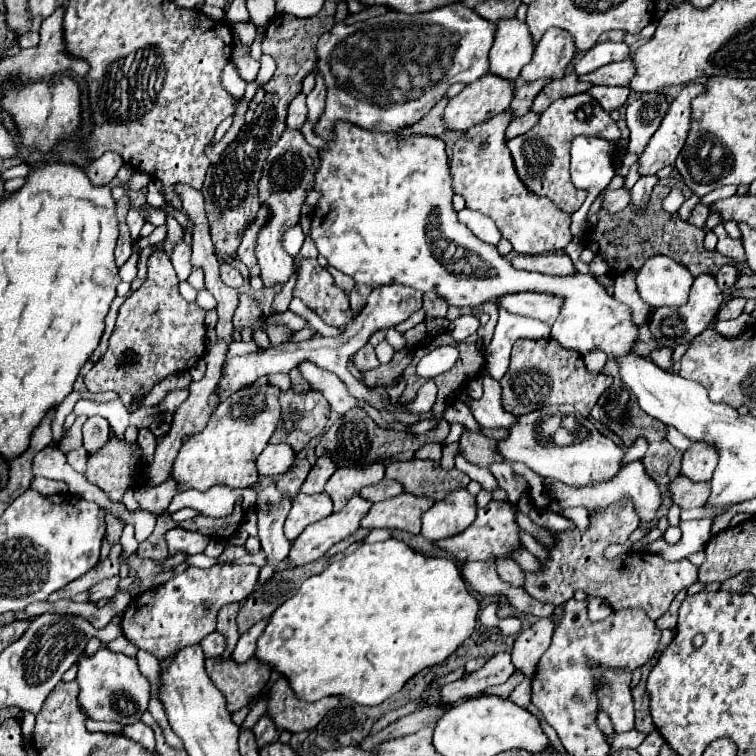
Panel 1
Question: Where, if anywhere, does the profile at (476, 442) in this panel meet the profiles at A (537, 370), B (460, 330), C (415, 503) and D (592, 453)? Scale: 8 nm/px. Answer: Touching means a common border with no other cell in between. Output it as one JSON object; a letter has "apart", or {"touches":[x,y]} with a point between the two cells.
{"A":"apart","B":"apart","C":"apart","D":{"touches":[499,453]}}

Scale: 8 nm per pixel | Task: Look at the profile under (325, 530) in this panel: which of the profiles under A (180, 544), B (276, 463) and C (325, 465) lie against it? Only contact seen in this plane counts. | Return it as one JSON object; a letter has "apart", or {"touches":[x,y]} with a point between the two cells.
{"A":"apart","B":"apart","C":"apart"}

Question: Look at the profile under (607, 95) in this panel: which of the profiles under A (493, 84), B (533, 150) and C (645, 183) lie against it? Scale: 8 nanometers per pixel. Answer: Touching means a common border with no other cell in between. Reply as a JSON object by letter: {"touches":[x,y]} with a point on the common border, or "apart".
{"A":"apart","B":{"touches":[597,102]},"C":"apart"}

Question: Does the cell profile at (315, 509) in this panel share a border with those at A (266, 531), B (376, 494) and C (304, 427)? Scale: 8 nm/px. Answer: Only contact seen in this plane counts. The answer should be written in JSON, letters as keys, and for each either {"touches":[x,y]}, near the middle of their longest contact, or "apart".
{"A":{"touches":[284,522]},"B":"apart","C":"apart"}

